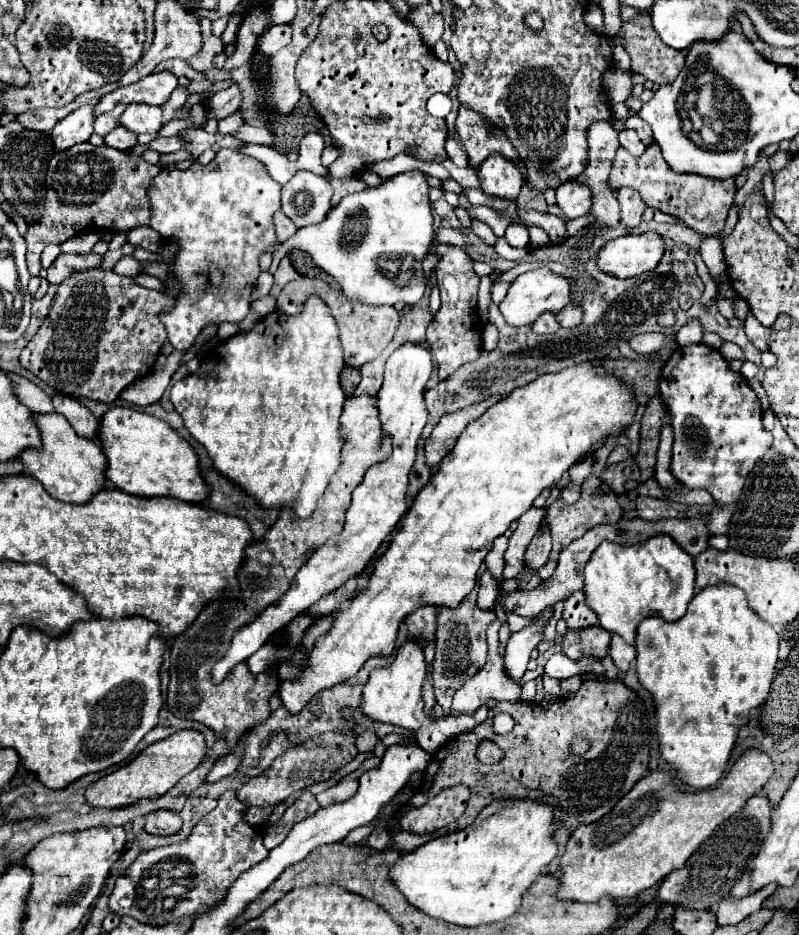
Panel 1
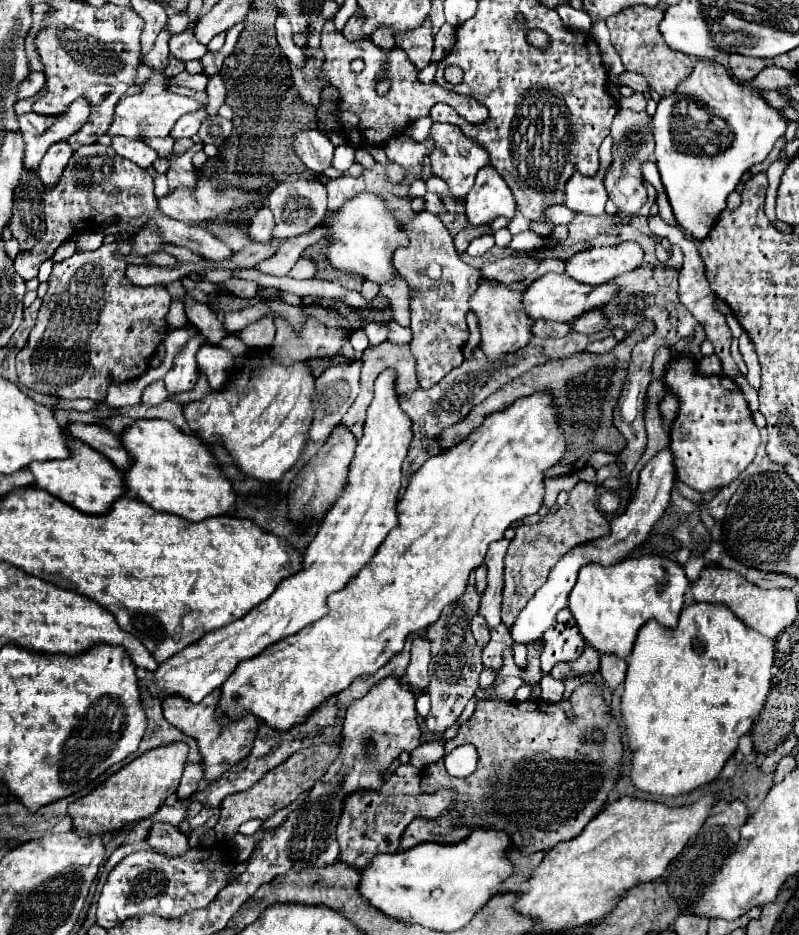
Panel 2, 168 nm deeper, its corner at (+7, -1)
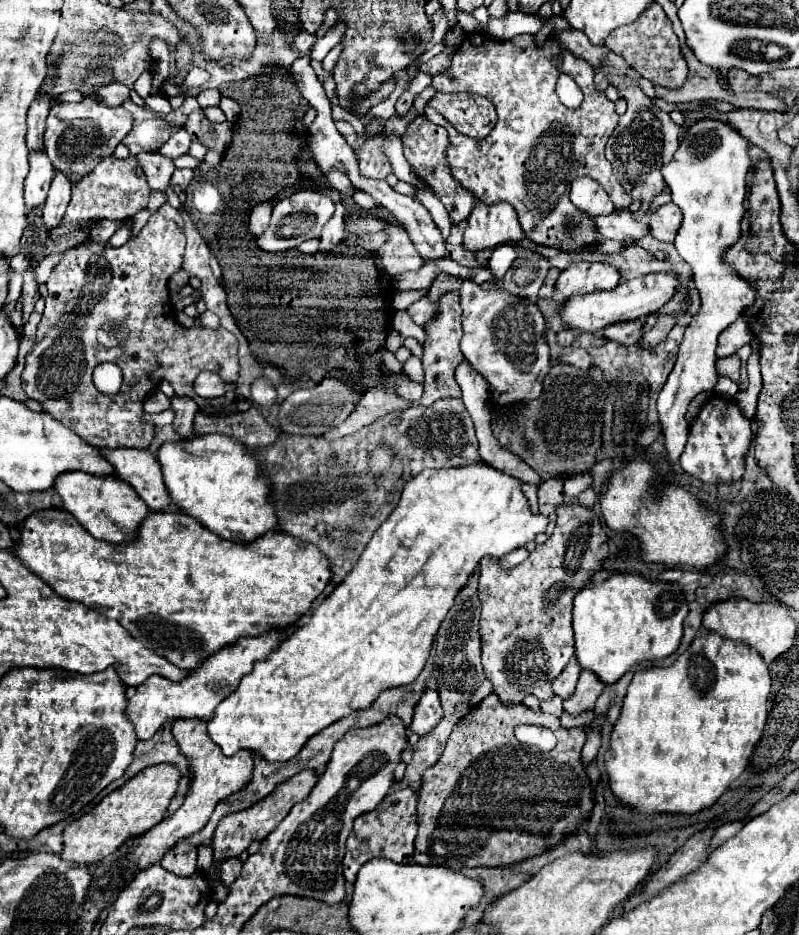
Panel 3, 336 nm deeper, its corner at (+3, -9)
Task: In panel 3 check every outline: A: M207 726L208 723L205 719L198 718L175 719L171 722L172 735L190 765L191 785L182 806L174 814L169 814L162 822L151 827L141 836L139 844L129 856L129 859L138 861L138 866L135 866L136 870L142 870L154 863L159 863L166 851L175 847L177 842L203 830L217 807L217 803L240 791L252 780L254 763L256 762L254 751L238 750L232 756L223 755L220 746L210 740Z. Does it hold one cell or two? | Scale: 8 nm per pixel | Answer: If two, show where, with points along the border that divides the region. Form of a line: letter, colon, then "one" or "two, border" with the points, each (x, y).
A: one

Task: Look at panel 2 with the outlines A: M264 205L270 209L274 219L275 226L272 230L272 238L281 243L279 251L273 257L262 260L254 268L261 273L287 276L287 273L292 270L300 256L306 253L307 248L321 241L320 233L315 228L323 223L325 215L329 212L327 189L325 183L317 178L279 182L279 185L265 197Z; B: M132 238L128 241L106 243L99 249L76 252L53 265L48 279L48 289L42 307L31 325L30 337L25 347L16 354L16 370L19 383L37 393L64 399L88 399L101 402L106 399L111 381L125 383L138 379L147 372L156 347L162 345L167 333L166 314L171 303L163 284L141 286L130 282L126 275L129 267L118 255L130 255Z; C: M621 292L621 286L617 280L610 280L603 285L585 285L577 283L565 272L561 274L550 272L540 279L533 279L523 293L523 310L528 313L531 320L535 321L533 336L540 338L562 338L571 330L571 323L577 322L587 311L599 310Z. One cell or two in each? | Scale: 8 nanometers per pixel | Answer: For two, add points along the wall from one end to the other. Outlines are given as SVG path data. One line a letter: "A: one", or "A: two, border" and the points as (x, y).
A: two, border (315, 229), (291, 236), (281, 242)
B: one
C: two, border (535, 321), (537, 319), (548, 319), (553, 322), (570, 324)

